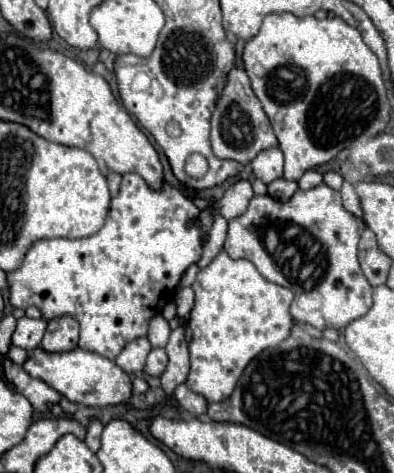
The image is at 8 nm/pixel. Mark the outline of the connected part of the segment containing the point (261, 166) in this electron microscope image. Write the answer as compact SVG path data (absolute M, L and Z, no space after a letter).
M273 147L273 149L261 151L251 161L251 167L253 167L253 175L257 179L261 179L265 185L271 183L273 179L283 177L283 153L281 153L281 149Z

